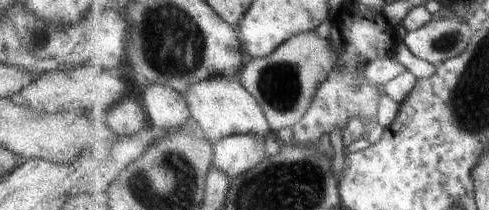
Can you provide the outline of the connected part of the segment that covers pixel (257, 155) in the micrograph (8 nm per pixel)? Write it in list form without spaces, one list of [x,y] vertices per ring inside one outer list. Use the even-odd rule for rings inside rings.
[[[232,135],[214,144],[218,168],[231,178],[261,164],[267,154],[273,154],[266,140],[256,135]]]

